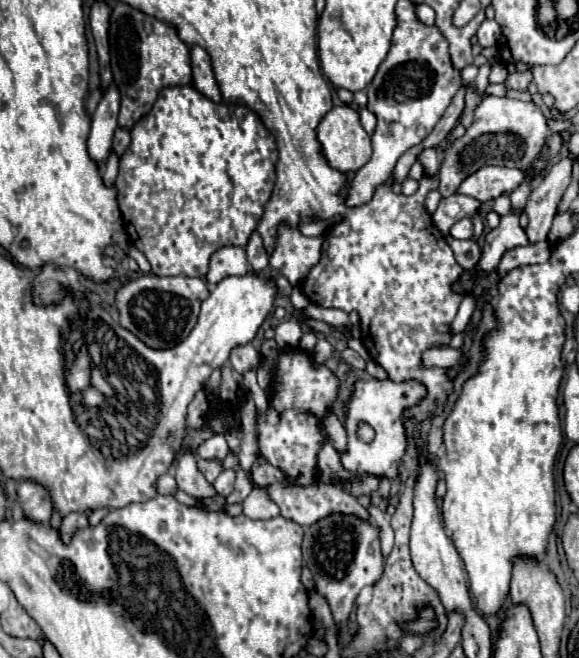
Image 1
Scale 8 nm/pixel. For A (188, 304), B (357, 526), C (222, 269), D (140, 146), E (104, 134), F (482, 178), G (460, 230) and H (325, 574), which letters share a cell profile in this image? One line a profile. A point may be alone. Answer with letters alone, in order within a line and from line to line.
A
B H
C
D
E
F
G

